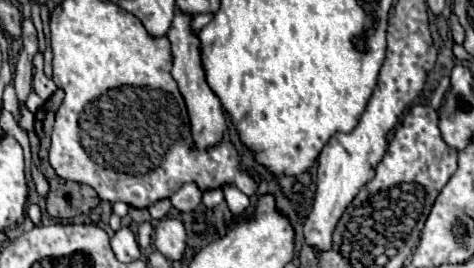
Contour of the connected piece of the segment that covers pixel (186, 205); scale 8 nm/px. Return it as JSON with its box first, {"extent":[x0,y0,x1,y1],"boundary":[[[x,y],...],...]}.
{"extent":[170,184,202,212],"boundary":[[[184,184],[184,186],[170,198],[172,206],[174,206],[176,210],[180,210],[180,212],[194,212],[196,206],[200,204],[200,200],[202,200],[202,192],[198,190],[196,184]]]}

